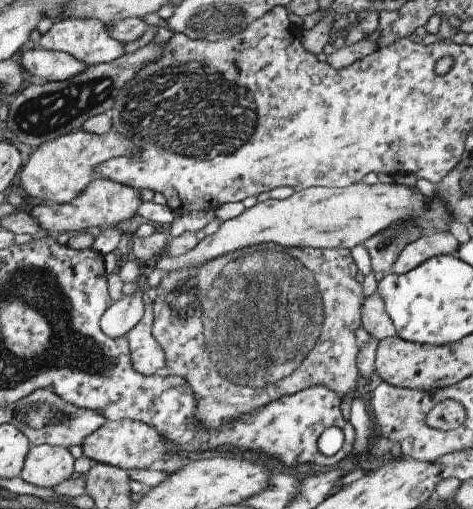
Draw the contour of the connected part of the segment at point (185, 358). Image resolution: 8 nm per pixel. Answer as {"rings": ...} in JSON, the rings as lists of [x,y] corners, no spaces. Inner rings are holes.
{"rings":[[[267,243],[264,247],[253,245],[242,248],[225,256],[213,258],[201,268],[187,268],[177,270],[173,274],[167,274],[161,279],[161,283],[155,289],[156,298],[153,302],[153,327],[152,336],[157,340],[163,354],[165,354],[165,366],[156,374],[161,377],[179,376],[191,386],[191,392],[195,396],[195,418],[207,428],[207,430],[219,430],[223,424],[231,424],[235,418],[241,418],[243,414],[249,414],[259,408],[263,409],[267,403],[279,400],[283,396],[293,396],[311,386],[327,386],[340,397],[349,396],[357,386],[360,377],[357,365],[360,347],[357,346],[355,331],[362,324],[362,304],[364,296],[362,284],[355,281],[358,266],[353,260],[351,249],[337,247],[334,249],[316,249],[313,247],[289,247],[280,244]]]}

